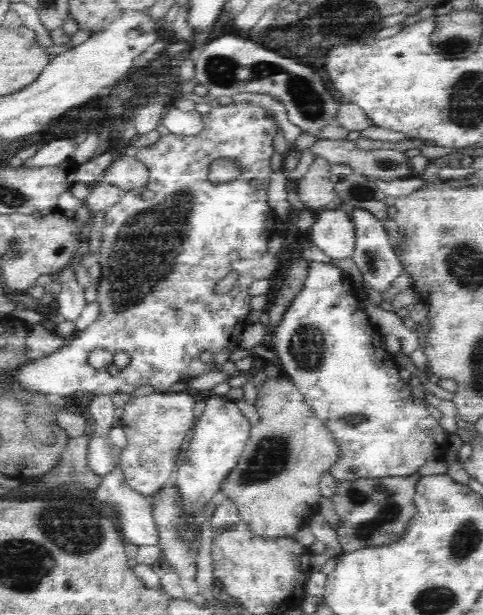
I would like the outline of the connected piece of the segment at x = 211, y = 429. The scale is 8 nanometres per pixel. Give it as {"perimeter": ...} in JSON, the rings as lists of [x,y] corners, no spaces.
{"perimeter":[[[212,396],[205,400],[202,415],[193,426],[193,436],[186,458],[177,466],[173,489],[177,496],[178,516],[175,518],[173,532],[177,539],[197,553],[202,544],[202,530],[206,522],[206,508],[216,492],[222,491],[222,484],[229,478],[230,472],[237,465],[241,453],[249,440],[251,424],[240,412],[235,401],[225,397]]]}

